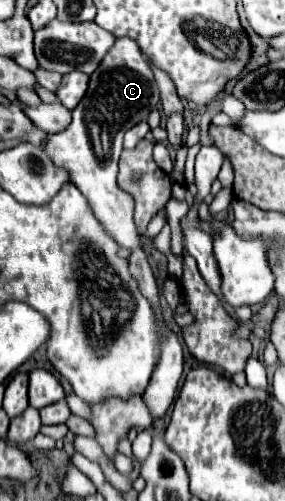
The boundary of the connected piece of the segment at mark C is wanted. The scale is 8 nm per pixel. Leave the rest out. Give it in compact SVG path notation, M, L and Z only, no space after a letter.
M118 38L116 44L108 50L108 56L100 62L96 72L90 74L88 92L80 104L72 110L72 122L56 134L50 134L42 150L48 152L56 168L68 172L70 182L88 198L96 218L102 222L104 230L120 244L132 250L128 262L132 276L138 280L142 294L150 300L156 316L162 320L158 304L158 286L152 276L148 258L140 246L140 236L136 232L132 210L132 196L122 192L116 184L118 158L122 152L122 136L126 130L136 126L140 120L146 120L148 114L158 106L158 88L148 66L148 60L142 56L138 44L130 38Z

